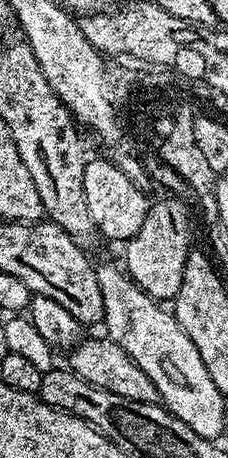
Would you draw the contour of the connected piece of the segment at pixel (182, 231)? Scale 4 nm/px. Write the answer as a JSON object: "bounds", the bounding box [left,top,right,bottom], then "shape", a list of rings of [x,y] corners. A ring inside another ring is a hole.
{"bounds":[124,199,192,302],"shape":[[[155,199],[144,218],[144,226],[140,226],[140,230],[136,230],[132,239],[125,241],[124,248],[126,248],[124,268],[135,286],[159,302],[173,301],[174,295],[180,290],[180,282],[184,282],[184,262],[188,262],[188,254],[192,251],[190,216],[186,213],[185,206],[178,200],[157,201]]]}

